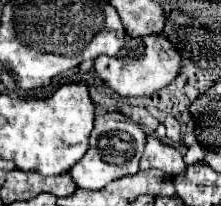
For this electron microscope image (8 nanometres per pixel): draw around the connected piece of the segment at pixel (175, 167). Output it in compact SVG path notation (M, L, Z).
M152 136L148 138L144 156L140 160L140 170L150 170L150 168L158 168L170 176L186 172L182 154L176 148L166 146L158 138L152 138Z

